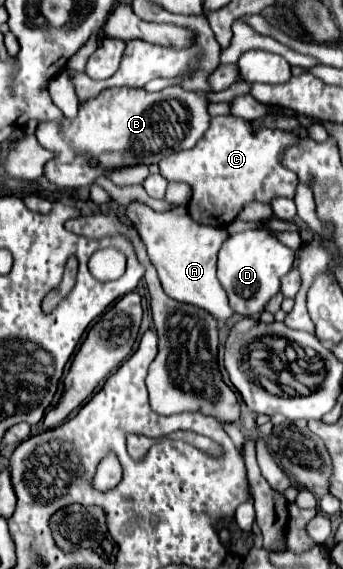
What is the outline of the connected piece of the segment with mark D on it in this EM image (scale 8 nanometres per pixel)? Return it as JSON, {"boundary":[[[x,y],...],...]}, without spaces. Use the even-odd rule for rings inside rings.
{"boundary":[[[255,228],[227,236],[227,240],[219,250],[219,258],[221,258],[219,280],[229,294],[231,308],[239,316],[259,320],[265,304],[279,292],[281,278],[291,270],[295,254],[291,248],[281,244],[277,236],[273,236],[271,232]]]}

